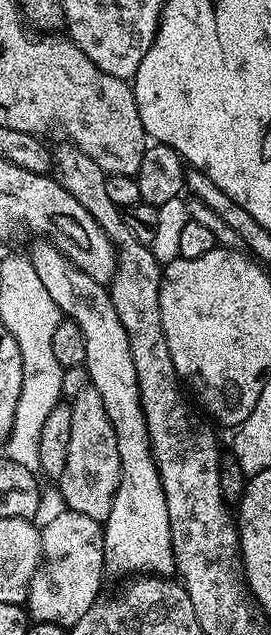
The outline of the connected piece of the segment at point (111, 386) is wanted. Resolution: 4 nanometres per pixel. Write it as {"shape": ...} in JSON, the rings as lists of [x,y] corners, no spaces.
{"shape":[[[36,240],[30,251],[34,264],[34,272],[42,279],[42,285],[50,292],[54,304],[58,304],[61,315],[67,321],[78,324],[82,328],[82,336],[86,342],[86,356],[83,366],[88,369],[89,383],[102,396],[102,404],[106,408],[106,416],[114,428],[118,460],[120,461],[120,479],[114,496],[114,504],[110,504],[110,516],[102,524],[104,527],[104,568],[109,575],[128,574],[127,576],[168,576],[176,569],[176,557],[172,551],[170,540],[170,516],[166,512],[166,496],[162,488],[162,480],[158,476],[156,461],[150,448],[150,440],[146,432],[146,420],[140,403],[138,378],[134,372],[134,362],[130,356],[130,346],[126,340],[126,330],[122,328],[122,320],[118,320],[118,312],[112,303],[109,287],[98,280],[90,280],[86,272],[82,272],[75,264],[57,248],[53,242]]]}

